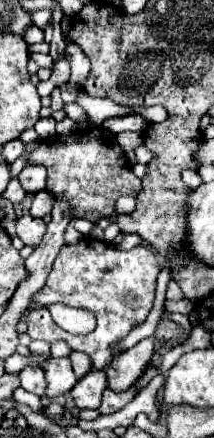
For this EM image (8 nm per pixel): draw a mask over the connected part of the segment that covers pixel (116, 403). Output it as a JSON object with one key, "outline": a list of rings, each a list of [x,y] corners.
{"outline":[[[135,383],[135,387],[131,387],[131,391],[123,391],[123,395],[115,395],[115,391],[111,391],[109,387],[103,391],[103,401],[99,407],[101,415],[111,415],[117,413],[119,409],[123,409],[129,401],[133,401],[135,391],[139,389],[139,383]]]}

